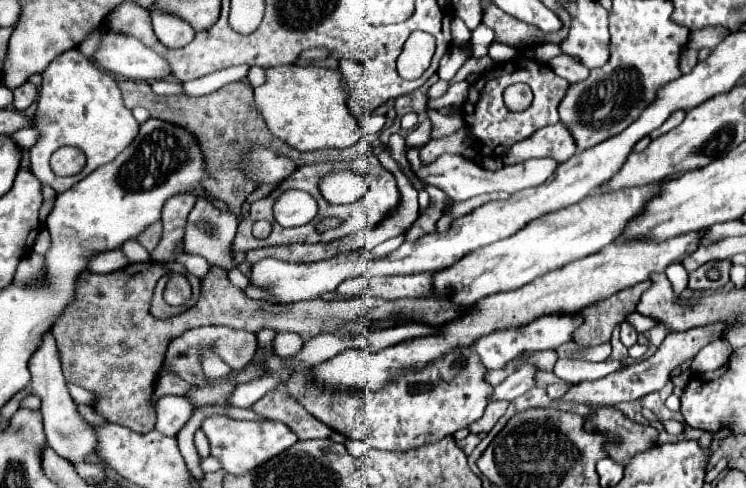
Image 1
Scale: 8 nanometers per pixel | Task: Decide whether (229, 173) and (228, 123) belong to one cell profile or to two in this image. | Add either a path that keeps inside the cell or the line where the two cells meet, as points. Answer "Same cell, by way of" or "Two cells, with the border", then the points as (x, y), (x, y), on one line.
Same cell, by way of (221, 149)

